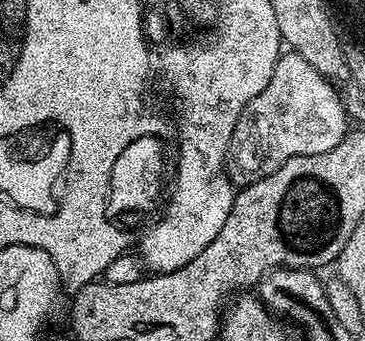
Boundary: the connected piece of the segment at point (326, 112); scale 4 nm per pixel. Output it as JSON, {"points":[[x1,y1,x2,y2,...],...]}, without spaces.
{"points":[[284,53,269,76,269,84,243,110,237,120,237,128,231,141,233,158,240,167,251,160,251,152,257,150,257,140,263,130,275,128,275,163,288,162,297,156,313,156,337,148,349,132,349,110,343,106,343,98,335,91,336,83,326,78,313,64,309,64,299,54]]}

